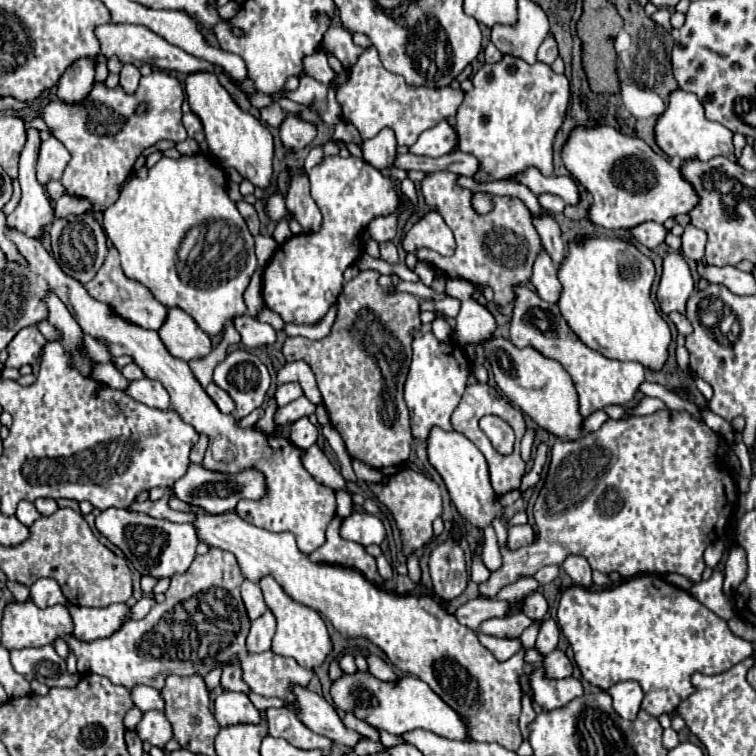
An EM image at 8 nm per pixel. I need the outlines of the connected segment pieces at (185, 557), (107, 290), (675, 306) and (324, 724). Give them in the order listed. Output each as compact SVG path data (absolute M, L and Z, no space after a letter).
M108 508L96 518L96 528L126 554L128 562L132 562L132 566L142 576L152 576L156 580L172 578L174 574L184 574L196 556L198 538L192 524L158 520L146 514L130 512L128 508Z
M110 248L104 266L98 270L98 274L84 284L84 288L88 290L88 294L100 302L106 302L114 314L118 314L120 318L126 318L128 322L134 322L136 326L148 328L148 330L160 330L162 322L166 320L168 308L162 306L158 300L154 300L154 296L148 292L146 286L142 286L140 282L134 282L130 278L124 276L122 268L120 268L120 256L116 248Z
M672 252L664 258L664 272L658 284L656 300L664 314L684 312L686 300L694 292L694 280L688 262L680 252Z
M296 686L294 688L296 696L298 696L298 704L288 704L290 710L296 710L300 708L300 714L298 718L316 734L322 734L326 738L330 738L332 742L340 744L340 746L356 746L356 742L362 740L362 734L354 732L354 730L348 730L336 708L332 704L328 704L322 696L306 690L306 688L300 688Z

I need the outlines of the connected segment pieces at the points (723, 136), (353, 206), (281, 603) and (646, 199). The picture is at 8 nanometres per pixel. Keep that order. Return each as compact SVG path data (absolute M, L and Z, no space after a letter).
M676 90L670 94L670 104L666 112L658 118L656 122L656 142L658 146L670 156L678 156L682 162L686 160L710 160L716 156L726 156L730 158L734 154L734 144L732 144L734 132L730 132L726 126L706 120L704 116L704 106L696 98L696 94L688 94L684 90Z
M324 156L324 160L310 170L310 184L312 184L312 198L324 216L320 230L290 236L284 244L278 246L278 250L266 264L264 276L262 276L262 298L266 306L278 316L282 316L284 322L292 322L292 324L318 324L324 318L324 314L336 302L342 290L344 270L348 266L354 266L364 252L360 234L368 228L368 224L374 218L392 214L400 204L396 182L390 178L384 178L374 166L370 166L368 162L356 156L350 156L350 158Z
M270 576L260 580L260 588L262 588L262 594L264 594L264 600L266 600L268 608L274 612L274 616L278 620L278 630L276 630L276 636L272 640L272 650L276 654L280 654L280 656L296 658L296 662L300 666L308 668L308 670L318 668L332 652L332 638L328 634L328 628L326 628L322 616L316 610L312 610L312 608L308 608L304 604L294 602L282 590L282 586L274 578L270 578Z
M610 126L572 130L562 150L562 162L572 178L578 180L594 198L594 204L590 208L590 220L608 230L628 230L648 220L664 224L668 218L686 214L694 206L698 206L698 194L694 194L694 186L690 186L690 182L682 178L680 168L674 168L666 158L658 156L644 140L624 136Z

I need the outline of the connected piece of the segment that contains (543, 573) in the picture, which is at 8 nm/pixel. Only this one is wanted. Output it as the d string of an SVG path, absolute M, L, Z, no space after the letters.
M558 565L544 566L536 572L534 579L536 579L540 585L545 585L552 582L559 574Z

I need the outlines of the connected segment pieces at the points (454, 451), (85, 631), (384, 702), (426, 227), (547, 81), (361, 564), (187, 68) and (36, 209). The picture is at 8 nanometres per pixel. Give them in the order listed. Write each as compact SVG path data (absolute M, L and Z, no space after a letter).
M432 428L430 438L428 438L428 458L430 464L438 470L442 476L450 500L454 502L456 510L478 530L484 530L492 526L494 520L500 520L506 524L504 518L504 508L498 502L498 496L494 494L494 488L490 486L490 474L488 474L488 464L484 454L460 432L446 432L442 428Z
M110 604L108 608L82 608L68 606L74 624L74 636L82 642L92 642L98 638L108 638L126 620L126 604Z
M356 672L352 676L342 674L342 678L332 684L332 698L338 710L352 710L366 724L386 730L394 736L402 736L410 730L428 730L444 738L470 742L468 722L456 710L452 710L426 682L414 676L400 678L398 682L380 682L366 672Z
M428 210L420 222L416 222L404 242L402 242L404 250L406 252L414 252L416 248L420 246L426 246L430 250L436 250L438 254L442 256L450 256L454 252L454 236L452 236L452 230L446 226L446 222L442 220L440 214Z
M504 56L496 64L484 64L474 76L474 90L464 94L464 102L458 108L458 144L462 152L474 154L480 160L480 172L476 180L506 180L526 168L538 168L544 176L554 174L554 138L564 122L566 108L570 104L570 80L564 74L556 74L548 64L528 64L522 58Z
M334 518L332 524L326 530L326 542L318 550L310 554L312 562L324 562L324 564L338 564L346 568L360 570L370 582L382 584L382 578L376 570L376 558L372 558L364 546L356 542L348 542L340 536L340 522L342 518Z
M102 24L96 28L96 36L100 40L100 54L104 54L106 58L110 56L118 56L122 60L122 64L130 62L134 66L142 66L142 64L150 64L150 66L156 66L160 70L176 70L176 72L182 72L182 74L198 74L198 72L224 72L220 66L214 66L206 60L200 60L200 58L194 58L192 54L180 50L178 46L172 46L168 44L162 36L158 36L156 32L152 32L150 28L146 26L130 26L130 24Z
M28 130L28 140L20 156L20 186L22 200L8 216L8 228L14 228L30 238L44 240L44 228L54 222L54 210L46 188L36 180L36 160L40 150L38 130Z

